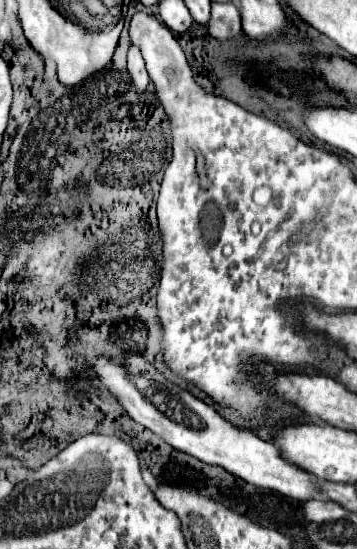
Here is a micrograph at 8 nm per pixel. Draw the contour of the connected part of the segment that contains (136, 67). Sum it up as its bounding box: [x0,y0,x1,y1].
[128,44,150,92]

